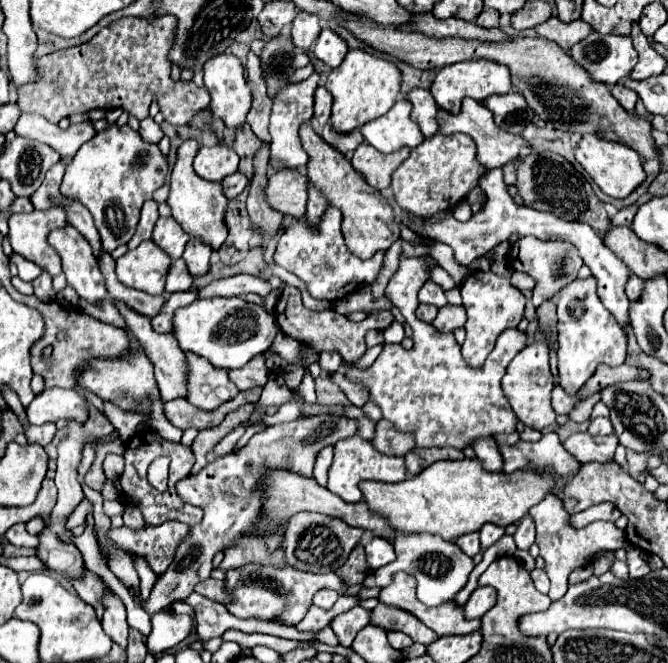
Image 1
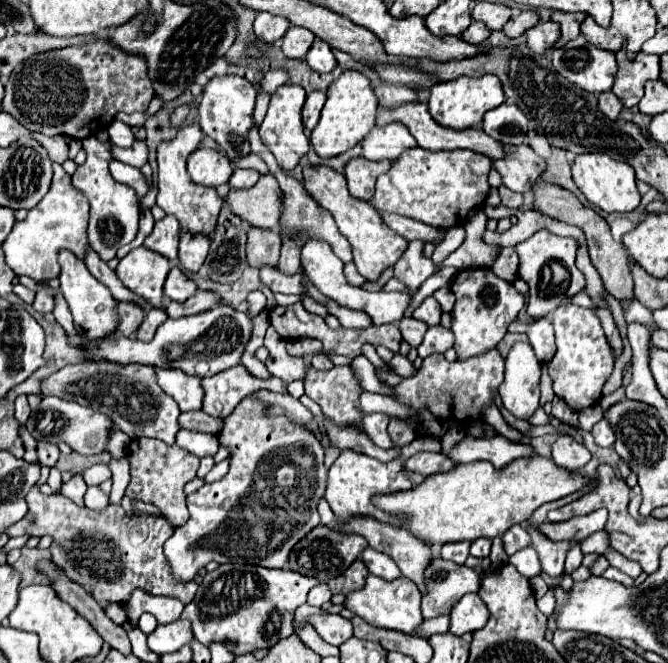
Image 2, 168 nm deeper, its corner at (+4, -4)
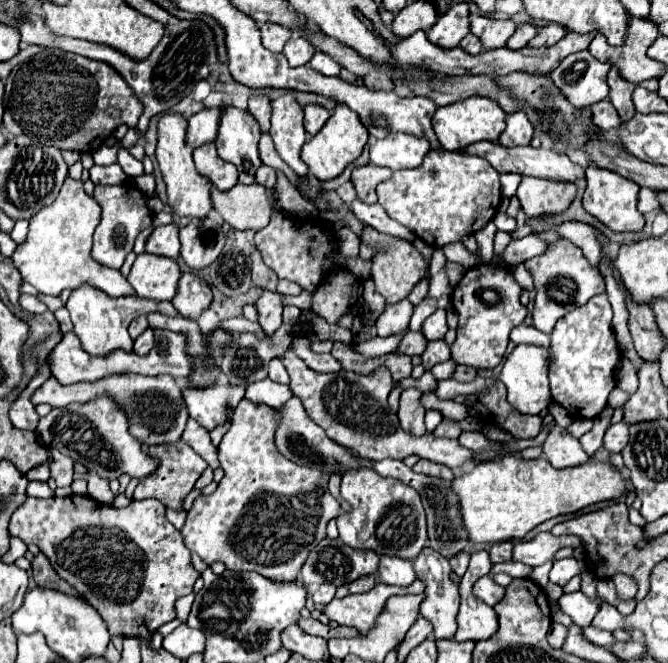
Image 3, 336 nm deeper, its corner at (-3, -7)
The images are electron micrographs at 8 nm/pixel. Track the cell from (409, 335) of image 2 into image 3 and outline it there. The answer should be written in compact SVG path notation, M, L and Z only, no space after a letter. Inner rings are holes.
M409 330L409 332L403 336L397 352L403 352L403 354L407 354L407 356L415 356L415 354L421 356L425 348L427 348L427 338L425 338L421 332Z

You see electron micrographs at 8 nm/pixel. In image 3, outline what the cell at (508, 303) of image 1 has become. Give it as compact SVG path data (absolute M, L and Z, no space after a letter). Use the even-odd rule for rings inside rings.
M477 264L467 270L463 280L455 286L451 302L459 314L457 340L451 346L451 356L459 364L467 364L473 368L495 368L505 356L509 344L509 332L519 326L527 316L527 306L521 304L521 286L515 282L509 268L499 268L499 272L491 272L491 268L483 268Z

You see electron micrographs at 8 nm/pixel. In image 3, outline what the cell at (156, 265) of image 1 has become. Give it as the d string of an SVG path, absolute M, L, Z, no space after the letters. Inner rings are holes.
M139 254L127 280L135 294L151 300L171 300L177 292L177 280L181 270L175 260L155 254Z

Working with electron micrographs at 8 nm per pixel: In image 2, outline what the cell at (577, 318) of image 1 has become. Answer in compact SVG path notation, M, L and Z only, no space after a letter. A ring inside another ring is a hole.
M564 303L554 311L552 319L556 331L556 355L548 363L548 375L552 377L554 393L566 401L572 411L582 411L596 405L602 397L602 385L614 369L612 349L606 341L600 319L592 309L578 307L574 303Z

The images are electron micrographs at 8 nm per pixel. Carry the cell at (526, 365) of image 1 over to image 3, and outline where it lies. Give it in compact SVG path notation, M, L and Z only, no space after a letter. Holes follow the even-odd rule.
M517 344L515 350L507 356L505 366L499 374L499 380L507 386L507 400L509 404L519 410L521 414L541 414L551 402L551 388L549 388L549 352L541 346L533 344Z

